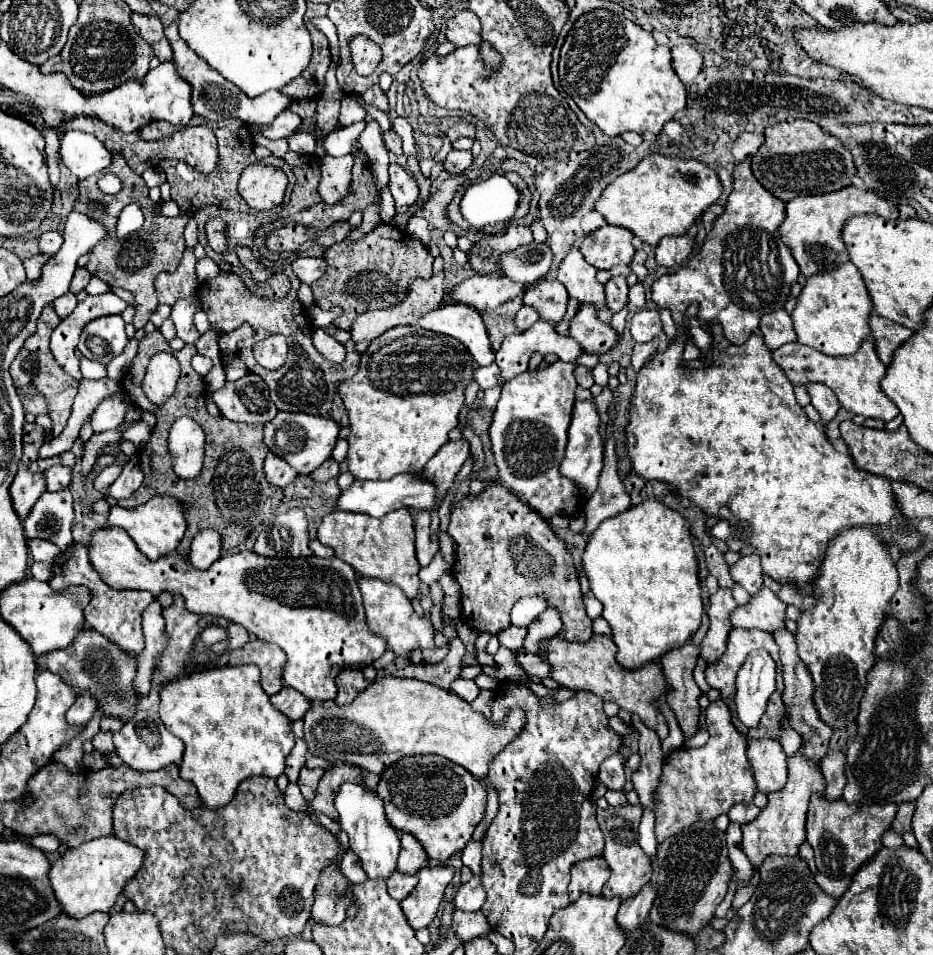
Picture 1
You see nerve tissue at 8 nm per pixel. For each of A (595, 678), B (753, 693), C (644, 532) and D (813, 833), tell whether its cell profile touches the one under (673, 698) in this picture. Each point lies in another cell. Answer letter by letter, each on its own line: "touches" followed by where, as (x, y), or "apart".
A: touches (663, 677)
B: apart
C: touches (701, 614)
D: apart

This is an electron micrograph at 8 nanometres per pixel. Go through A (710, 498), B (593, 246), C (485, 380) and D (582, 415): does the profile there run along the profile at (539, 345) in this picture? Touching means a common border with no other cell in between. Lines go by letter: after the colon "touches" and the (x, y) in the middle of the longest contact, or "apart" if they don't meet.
A: apart
B: apart
C: touches (499, 371)
D: apart

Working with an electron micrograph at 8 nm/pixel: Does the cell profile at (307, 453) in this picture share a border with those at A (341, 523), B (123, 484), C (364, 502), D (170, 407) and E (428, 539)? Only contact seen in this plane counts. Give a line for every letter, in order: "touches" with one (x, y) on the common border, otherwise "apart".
A: apart
B: apart
C: apart
D: touches (263, 440)
E: apart

